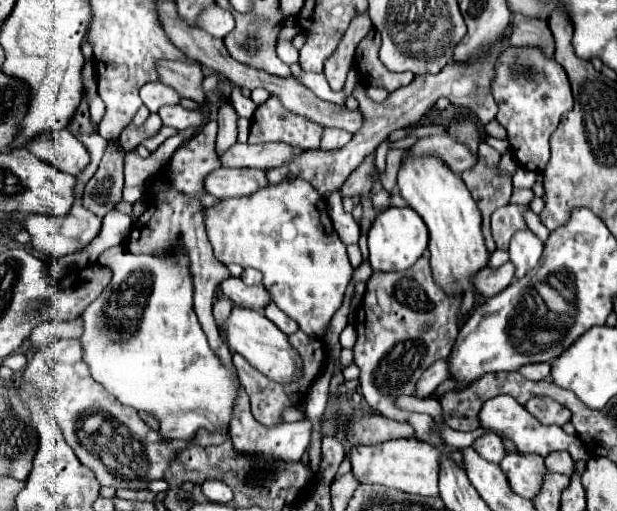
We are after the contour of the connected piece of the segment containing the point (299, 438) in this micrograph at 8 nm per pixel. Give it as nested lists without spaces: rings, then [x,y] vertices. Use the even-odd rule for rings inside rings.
[[[243,392],[243,396],[239,396],[239,404],[235,404],[235,420],[231,422],[229,436],[231,436],[231,442],[235,444],[235,450],[243,456],[263,456],[263,458],[271,458],[271,460],[299,462],[303,452],[309,446],[311,422],[305,418],[305,420],[293,422],[293,424],[279,424],[279,428],[263,428],[263,424],[259,424],[251,416],[249,400],[247,400],[247,394]]]

